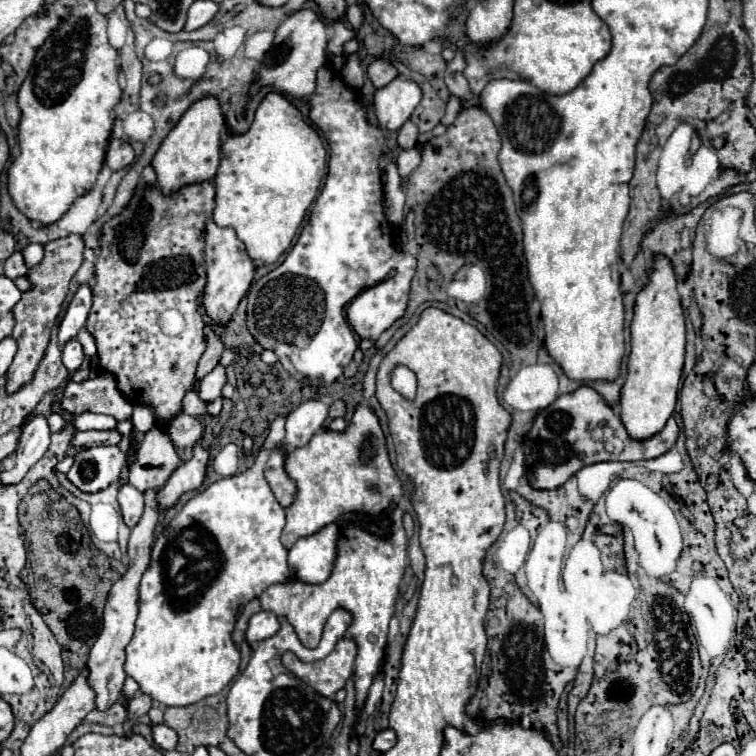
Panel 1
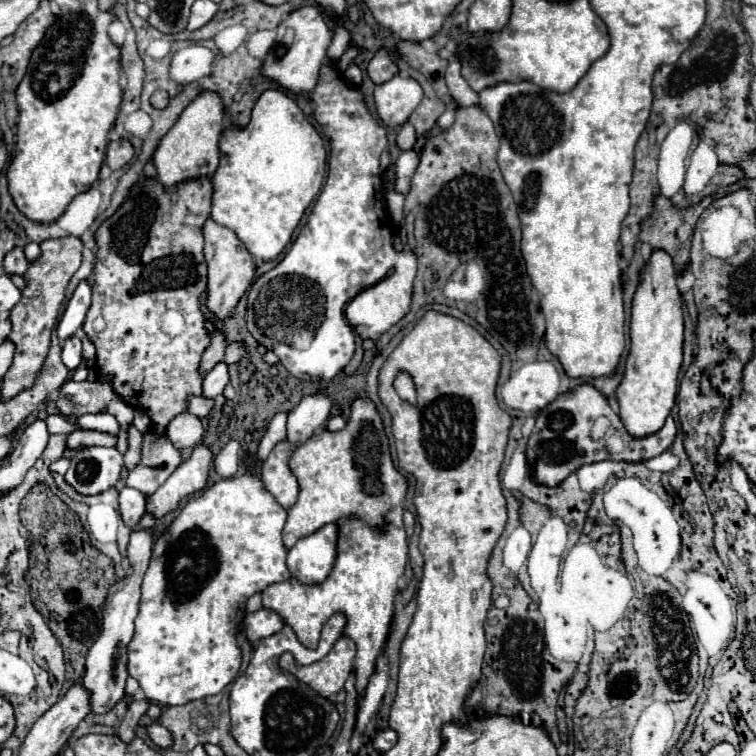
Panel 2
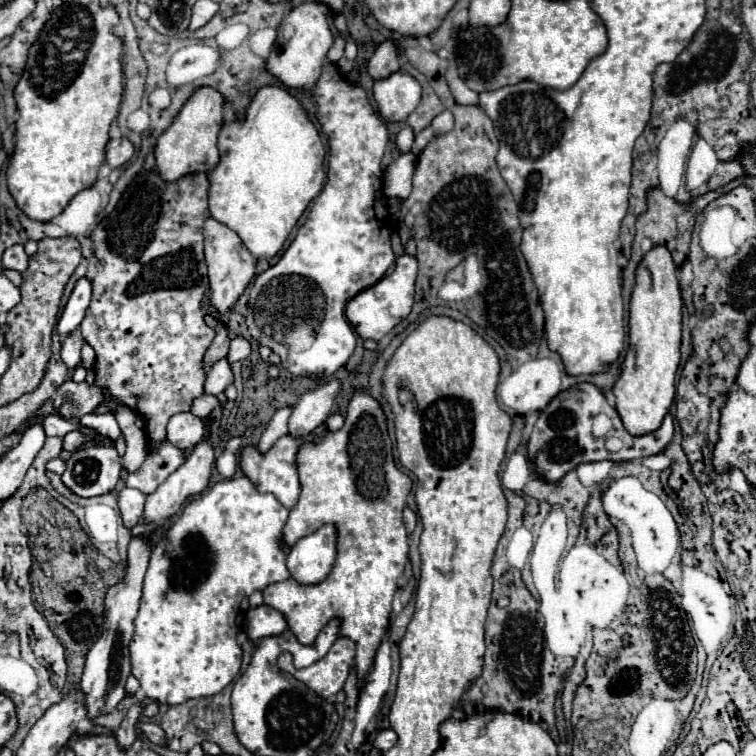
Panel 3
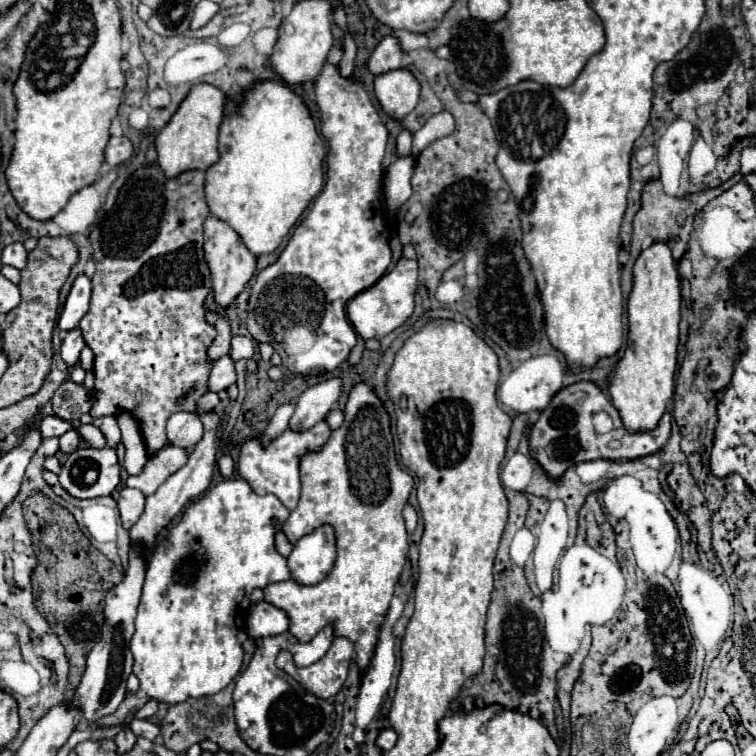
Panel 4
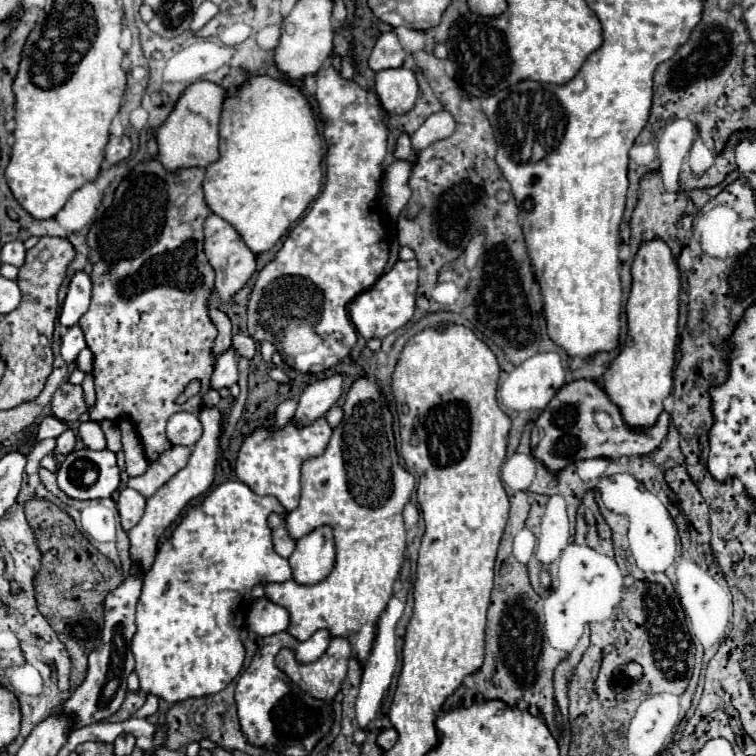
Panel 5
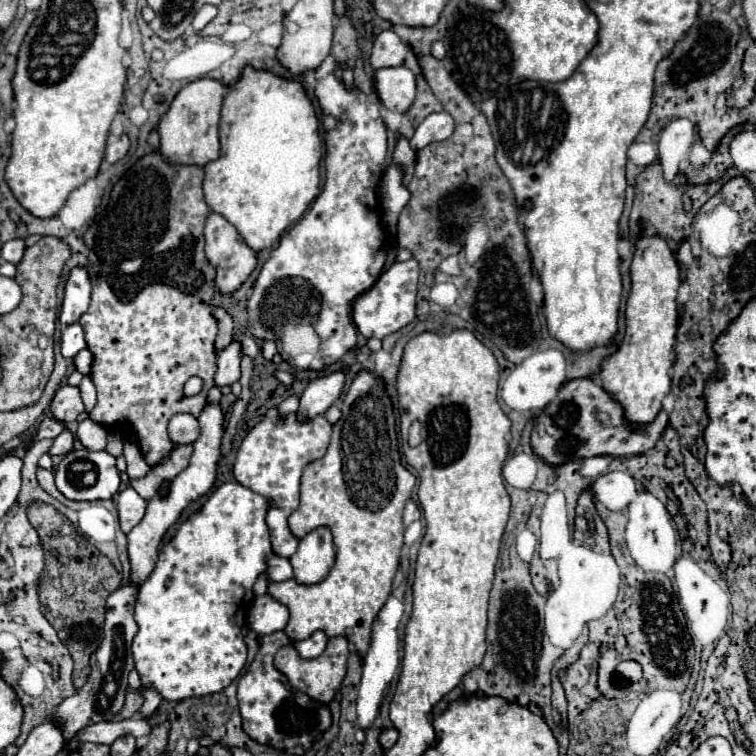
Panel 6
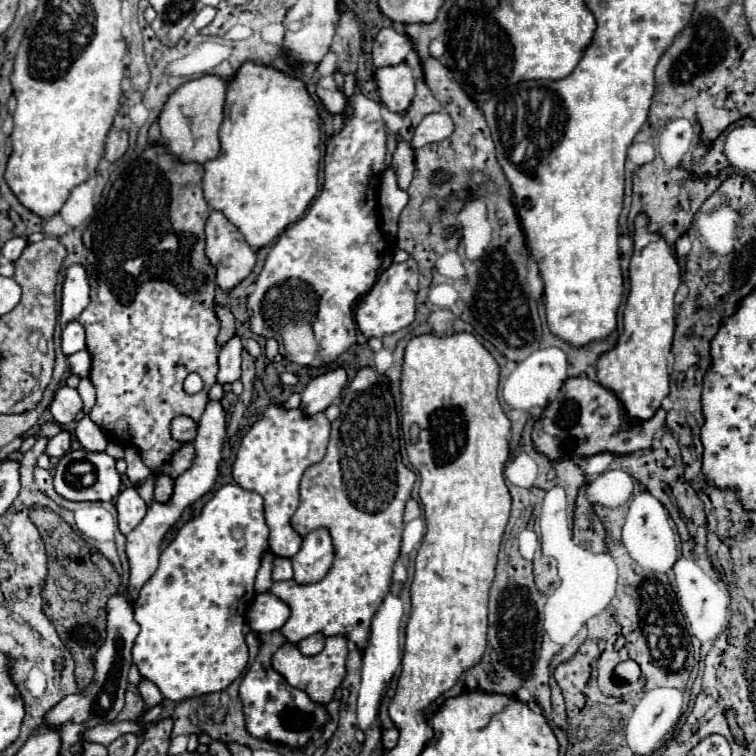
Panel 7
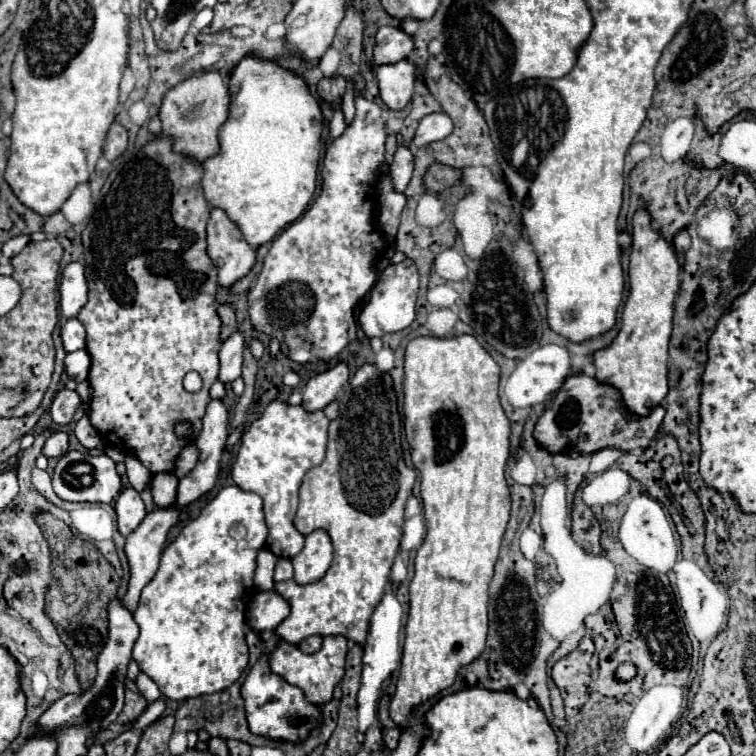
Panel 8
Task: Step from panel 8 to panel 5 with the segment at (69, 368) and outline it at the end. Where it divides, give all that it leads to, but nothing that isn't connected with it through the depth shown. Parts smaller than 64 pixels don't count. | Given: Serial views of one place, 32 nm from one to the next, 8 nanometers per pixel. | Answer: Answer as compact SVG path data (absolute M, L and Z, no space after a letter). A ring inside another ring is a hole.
M84 348L80 354L78 354L78 360L76 360L76 368L82 370L82 372L92 372L92 364L94 364L94 356L88 348Z

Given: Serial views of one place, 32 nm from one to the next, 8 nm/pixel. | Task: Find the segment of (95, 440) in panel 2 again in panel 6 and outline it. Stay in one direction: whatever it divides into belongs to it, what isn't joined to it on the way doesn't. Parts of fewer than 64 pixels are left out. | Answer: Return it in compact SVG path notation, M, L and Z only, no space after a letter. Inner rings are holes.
M64 430L62 434L58 434L54 440L52 440L52 446L50 446L50 456L64 456L72 450L72 432L70 430Z

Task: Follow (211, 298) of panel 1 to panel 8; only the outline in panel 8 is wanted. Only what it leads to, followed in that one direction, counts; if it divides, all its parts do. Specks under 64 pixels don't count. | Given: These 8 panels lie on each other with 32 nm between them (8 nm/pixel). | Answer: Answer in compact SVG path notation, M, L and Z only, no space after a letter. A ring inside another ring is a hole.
M212 208L208 220L208 256L218 268L218 284L232 286L256 262L256 250L242 238L238 226L222 208Z

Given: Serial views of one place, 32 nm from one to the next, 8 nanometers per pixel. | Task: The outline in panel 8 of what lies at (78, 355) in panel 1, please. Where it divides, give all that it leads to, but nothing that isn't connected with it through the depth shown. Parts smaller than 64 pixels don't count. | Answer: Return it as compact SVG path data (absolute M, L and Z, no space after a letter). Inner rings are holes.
M70 318L62 324L62 342L66 352L74 352L84 348L84 338L86 338L86 328L78 318Z

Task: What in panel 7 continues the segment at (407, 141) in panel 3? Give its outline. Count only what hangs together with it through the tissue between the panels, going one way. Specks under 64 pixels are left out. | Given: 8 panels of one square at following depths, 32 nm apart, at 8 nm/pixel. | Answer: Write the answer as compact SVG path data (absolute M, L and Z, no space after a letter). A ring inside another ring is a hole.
M402 140L398 144L398 148L394 152L392 168L394 168L394 172L398 172L398 186L402 190L406 190L412 180L412 172L414 172L414 150L410 148L408 142Z

